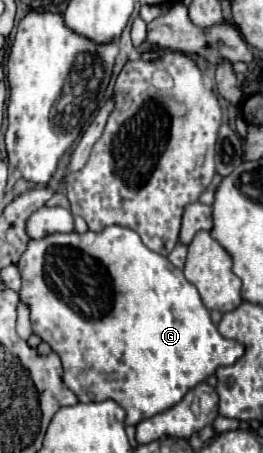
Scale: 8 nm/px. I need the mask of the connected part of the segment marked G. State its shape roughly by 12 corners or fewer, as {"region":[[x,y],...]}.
{"region":[[127,227],[31,239],[33,333],[125,425],[243,345]]}

